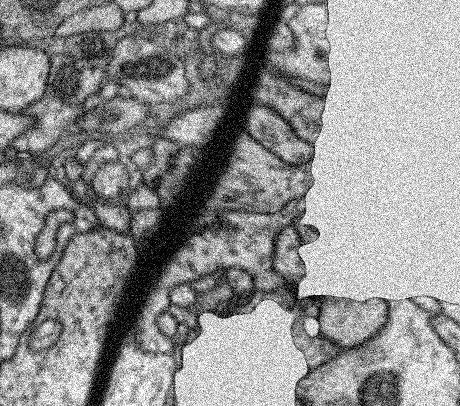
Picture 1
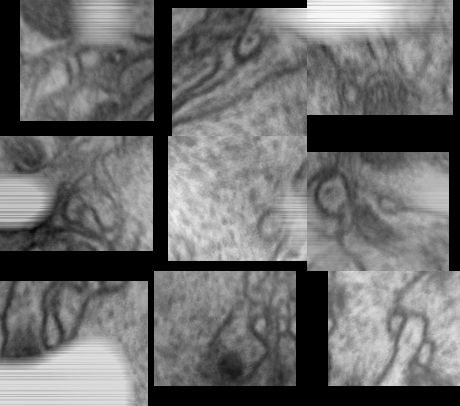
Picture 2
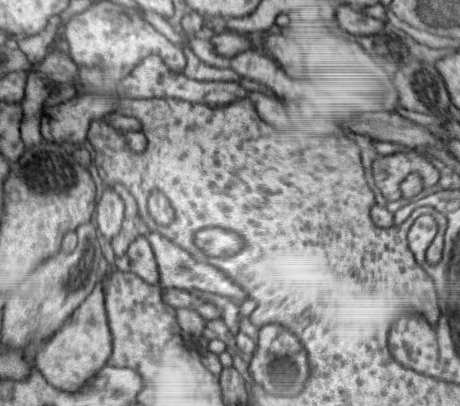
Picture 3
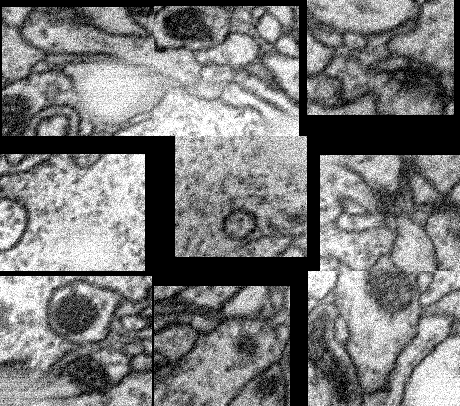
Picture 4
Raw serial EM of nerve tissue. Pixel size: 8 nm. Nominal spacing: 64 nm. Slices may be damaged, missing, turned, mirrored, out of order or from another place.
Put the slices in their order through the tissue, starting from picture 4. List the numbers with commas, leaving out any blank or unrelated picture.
4, 3, 2, 1

